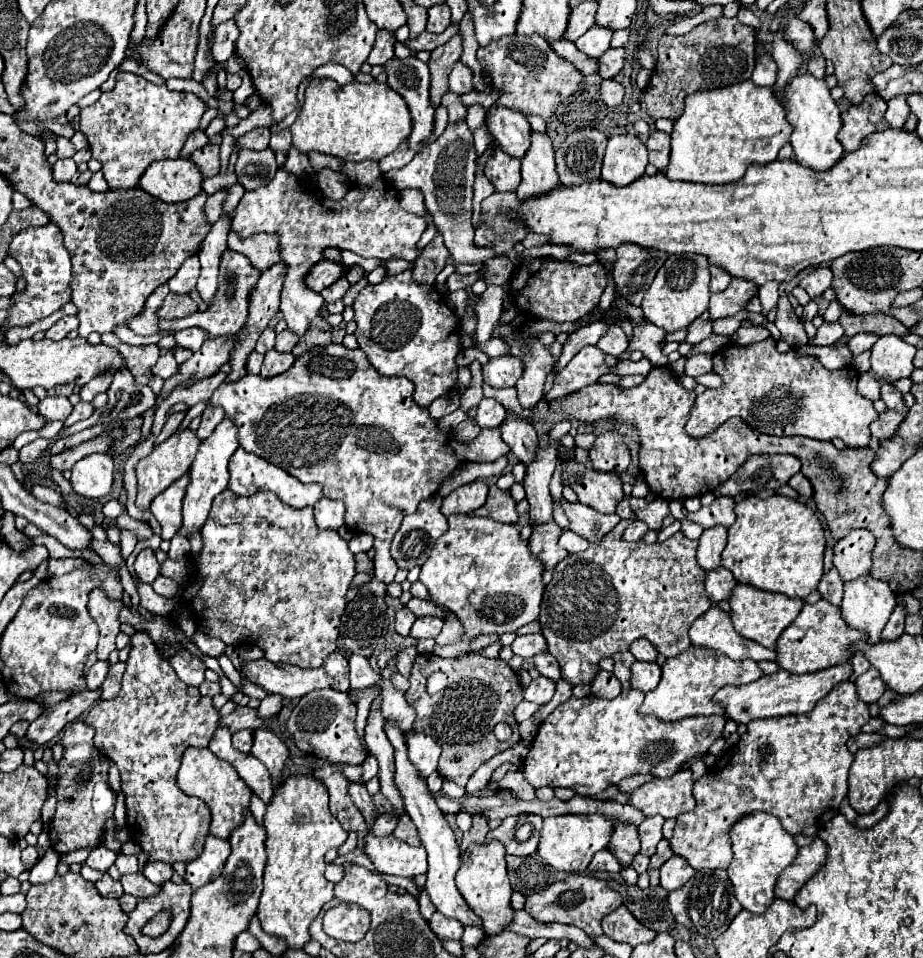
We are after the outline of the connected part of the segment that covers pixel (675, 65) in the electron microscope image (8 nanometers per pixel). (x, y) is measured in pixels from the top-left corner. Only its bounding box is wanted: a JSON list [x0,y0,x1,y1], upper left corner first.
[646,17,756,121]

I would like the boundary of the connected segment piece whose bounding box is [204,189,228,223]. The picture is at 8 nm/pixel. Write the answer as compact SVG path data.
M220 189L220 191L216 191L214 195L208 197L208 201L206 201L206 209L204 209L204 211L208 213L208 223L216 223L216 221L218 221L226 197L228 197L228 191L226 191L226 189Z

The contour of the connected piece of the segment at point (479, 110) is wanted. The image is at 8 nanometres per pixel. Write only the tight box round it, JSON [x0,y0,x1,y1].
[466,105,484,131]

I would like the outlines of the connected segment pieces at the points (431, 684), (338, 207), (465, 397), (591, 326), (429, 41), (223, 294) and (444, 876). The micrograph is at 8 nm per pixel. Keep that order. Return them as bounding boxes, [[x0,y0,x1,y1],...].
[[428,673,446,693],[232,169,426,337],[460,361,483,414],[556,319,610,369],[406,25,458,51],[160,249,262,337],[386,723,484,931]]

